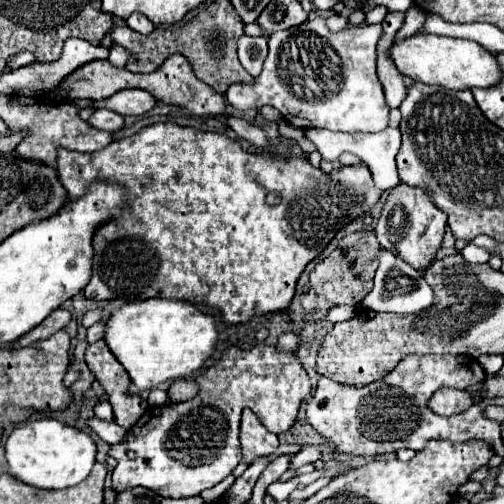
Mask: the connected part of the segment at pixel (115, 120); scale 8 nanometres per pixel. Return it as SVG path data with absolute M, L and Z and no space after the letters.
M97 110L89 122L95 126L95 128L101 128L101 130L109 130L109 132L119 132L123 128L123 116L117 114L117 112L111 112L111 110Z

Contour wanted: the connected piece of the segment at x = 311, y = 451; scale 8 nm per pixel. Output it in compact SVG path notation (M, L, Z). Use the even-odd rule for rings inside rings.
M303 446L301 448L301 452L293 458L293 462L291 462L291 468L293 470L297 470L297 468L301 468L301 466L305 466L305 464L313 464L313 462L317 462L319 458L321 458L321 446Z

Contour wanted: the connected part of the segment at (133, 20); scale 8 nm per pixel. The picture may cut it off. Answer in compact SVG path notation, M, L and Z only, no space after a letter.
M131 14L127 20L127 26L131 28L131 30L135 30L135 32L139 32L139 34L149 34L155 26L149 22L149 18L147 16L143 16L143 14Z

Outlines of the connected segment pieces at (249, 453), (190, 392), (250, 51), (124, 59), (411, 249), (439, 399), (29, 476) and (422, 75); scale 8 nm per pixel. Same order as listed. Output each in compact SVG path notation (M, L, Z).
M245 408L241 418L241 448L243 448L243 462L251 464L257 456L269 456L277 450L279 440L277 434L269 432L253 410Z
M176 380L167 391L172 403L190 400L198 393L198 386L194 380Z
M241 36L237 42L237 52L243 68L251 76L259 76L263 62L267 58L267 38L251 38L251 36Z
M117 42L111 44L111 48L109 48L109 58L107 58L107 60L109 60L113 66L125 68L127 62L129 62L129 58L131 58L131 52L129 52L127 48L123 48L123 46L117 44Z
M399 182L387 192L381 216L375 226L375 234L383 248L397 252L403 260L407 260L417 270L425 270L425 266L429 266L429 262L435 258L437 248L441 246L445 228L447 228L447 214L443 214L431 202L429 194L423 188L415 188L405 182Z
M455 388L437 390L429 400L431 410L435 414L441 414L441 416L465 412L471 404L473 404L473 396L467 390L455 390Z
M53 418L27 422L15 428L5 442L5 458L9 474L19 482L35 488L67 488L83 482L95 464L95 442L89 434L61 424Z
M415 34L403 42L397 42L389 50L391 60L397 70L409 76L415 82L437 84L451 90L465 88L491 88L497 86L503 78L503 70L497 62L497 56L475 44L473 40L449 38L449 36L433 36L433 34Z

